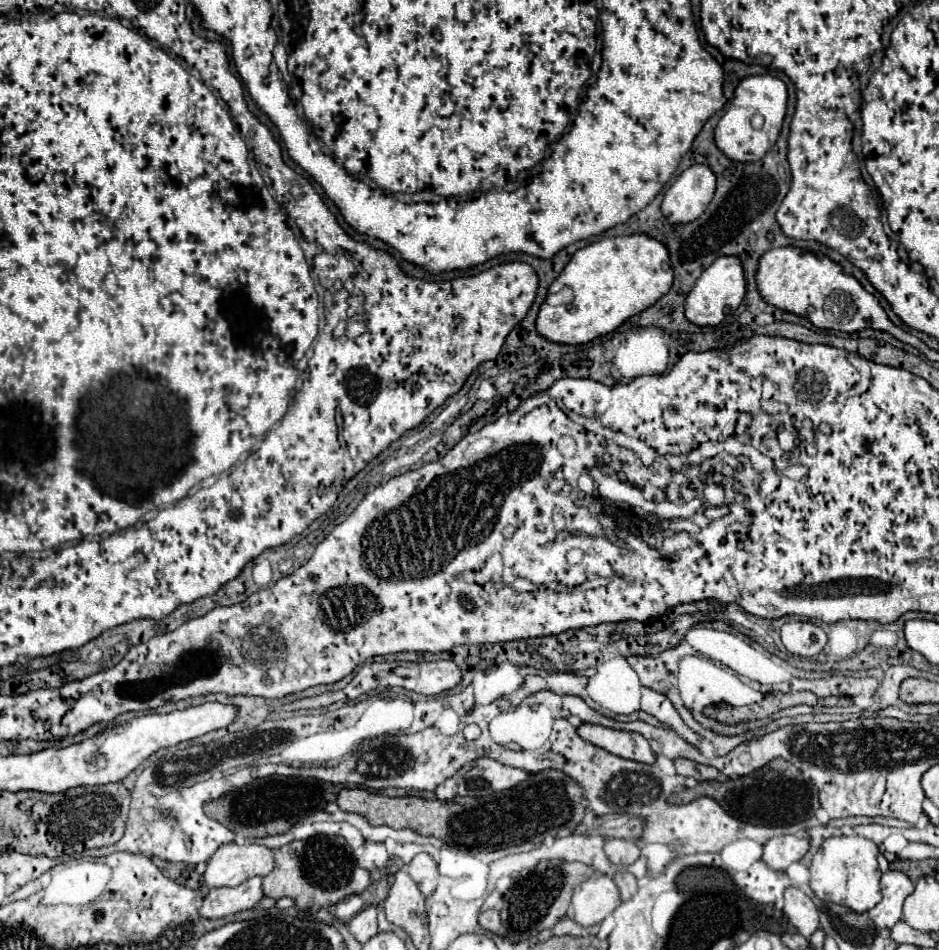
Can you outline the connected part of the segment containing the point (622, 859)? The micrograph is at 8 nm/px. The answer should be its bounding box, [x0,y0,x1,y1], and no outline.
[604,839,640,865]

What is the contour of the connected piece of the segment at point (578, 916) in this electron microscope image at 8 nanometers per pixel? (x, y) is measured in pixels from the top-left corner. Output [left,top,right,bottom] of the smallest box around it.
[572,877,620,927]

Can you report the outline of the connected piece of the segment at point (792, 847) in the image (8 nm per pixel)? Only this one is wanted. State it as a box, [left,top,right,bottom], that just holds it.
[762,835,810,871]

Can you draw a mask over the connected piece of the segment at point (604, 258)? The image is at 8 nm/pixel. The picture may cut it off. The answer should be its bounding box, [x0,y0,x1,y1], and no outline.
[536,233,674,345]

